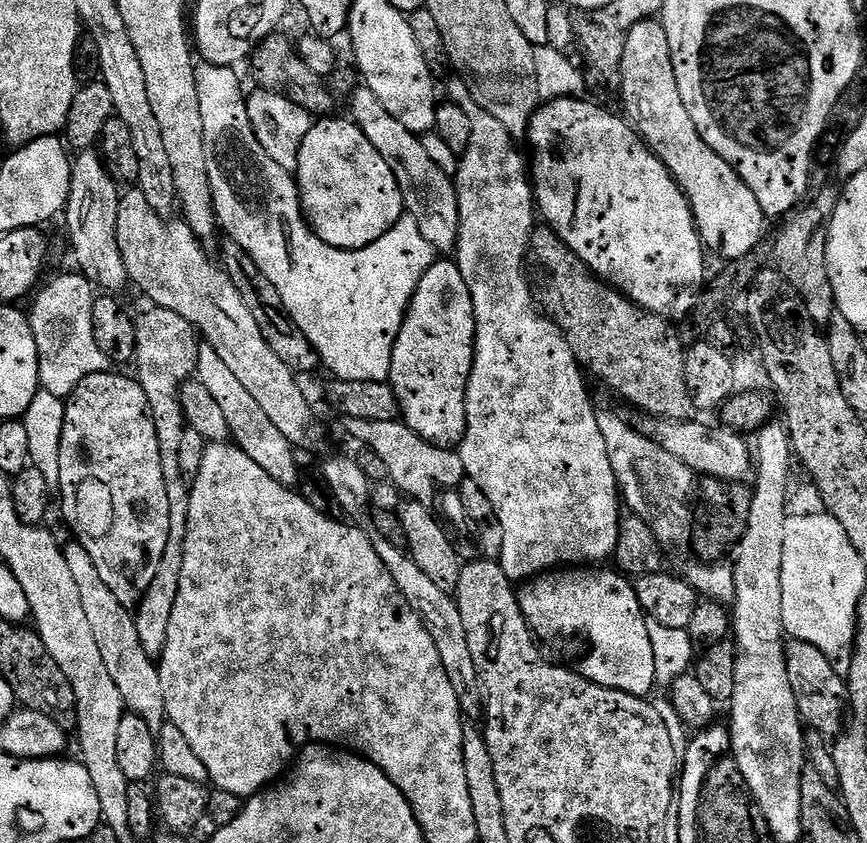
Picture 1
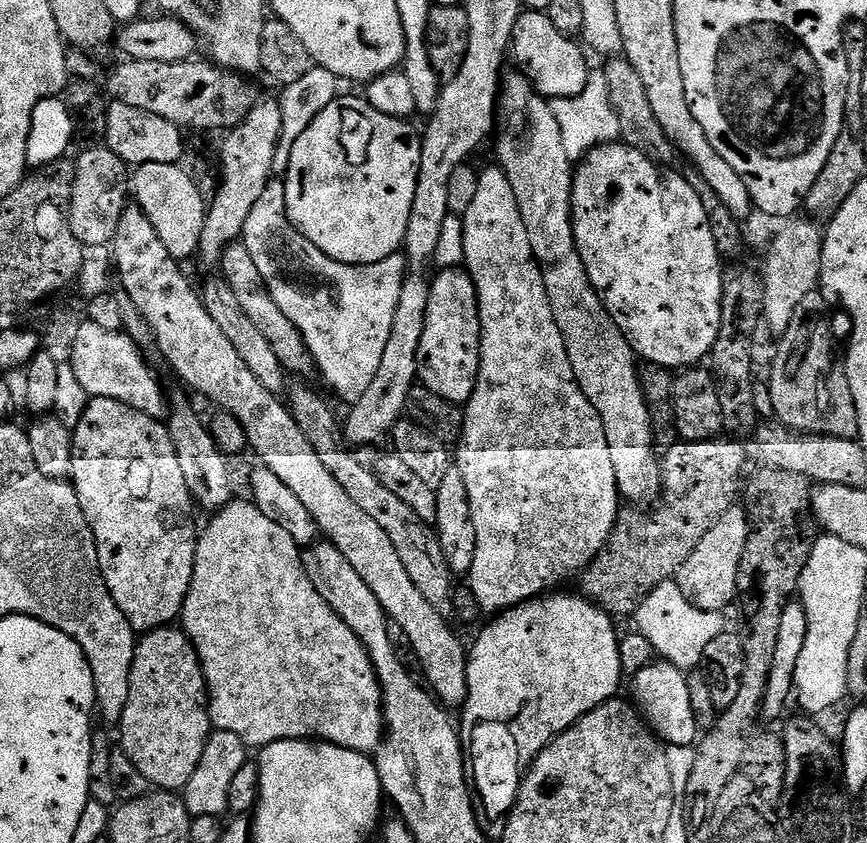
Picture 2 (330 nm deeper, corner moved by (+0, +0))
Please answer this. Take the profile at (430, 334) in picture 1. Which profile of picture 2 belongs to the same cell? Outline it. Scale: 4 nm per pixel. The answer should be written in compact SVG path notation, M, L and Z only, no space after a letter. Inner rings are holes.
M448 266L440 270L436 277L433 275L428 289L430 298L424 315L422 342L418 346L416 374L419 383L438 394L438 398L464 406L474 394L474 386L480 373L480 299L470 274L460 266Z

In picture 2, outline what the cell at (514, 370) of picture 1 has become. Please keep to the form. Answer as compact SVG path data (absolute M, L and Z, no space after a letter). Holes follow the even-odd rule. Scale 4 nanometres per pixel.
M491 167L480 172L474 202L470 202L470 210L462 213L463 267L470 274L480 299L480 373L476 379L474 394L468 399L464 408L464 431L461 432L454 448L454 466L466 481L466 494L470 494L470 514L474 518L474 534L478 538L478 546L474 550L474 566L466 580L483 611L488 614L499 614L505 608L513 608L515 604L523 604L526 600L555 589L552 587L562 583L564 576L574 575L575 577L583 573L594 557L606 546L616 525L616 519L622 511L622 501L614 478L614 462L610 462L610 446L606 446L606 430L602 430L602 418L598 410L590 406L586 394L582 394L574 378L574 370L570 366L570 358L564 345L564 335L562 330L558 330L558 322L554 322L554 310L550 310L550 298L546 298L542 270L534 258L534 250L530 250L530 234L526 234L526 226L518 210L518 198L514 198L514 186L510 186L510 178L506 178L506 174L500 167Z

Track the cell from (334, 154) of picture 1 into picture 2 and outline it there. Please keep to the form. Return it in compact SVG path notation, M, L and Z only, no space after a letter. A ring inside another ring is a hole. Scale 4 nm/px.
M340 94L294 142L290 166L282 176L286 210L292 225L322 254L343 264L373 264L403 249L406 226L410 226L410 206L414 206L414 190L418 186L422 139L421 133L410 125L408 120L390 118L390 114L374 110L367 99Z

